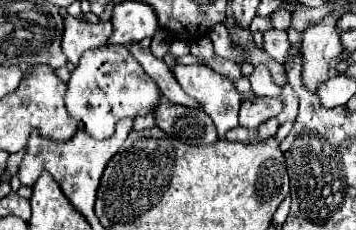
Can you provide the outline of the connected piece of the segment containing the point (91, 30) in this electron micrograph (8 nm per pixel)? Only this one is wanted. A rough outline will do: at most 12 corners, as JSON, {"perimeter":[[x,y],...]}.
{"perimeter":[[64,19],[62,51],[78,65],[88,49],[106,45],[112,23]]}

